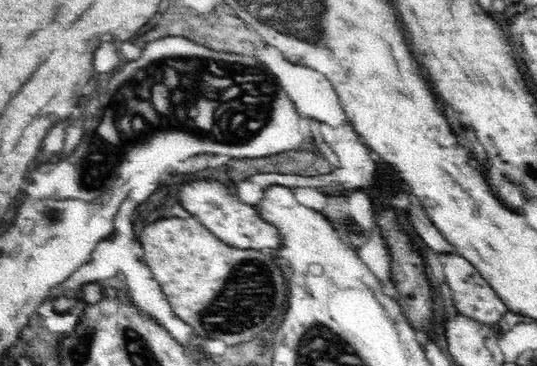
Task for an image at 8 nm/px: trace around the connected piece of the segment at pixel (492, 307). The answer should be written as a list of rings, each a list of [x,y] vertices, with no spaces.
[[[439,253],[439,260],[443,264],[445,282],[447,282],[452,292],[453,305],[457,312],[476,322],[496,326],[500,318],[509,312],[507,306],[501,301],[501,298],[495,294],[493,288],[475,270],[475,267],[463,256],[454,253]]]

